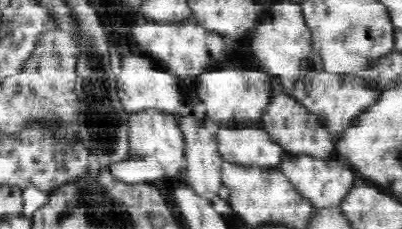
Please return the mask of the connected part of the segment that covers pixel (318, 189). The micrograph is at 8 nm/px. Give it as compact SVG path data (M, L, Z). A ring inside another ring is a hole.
M284 152L279 167L295 186L295 189L306 197L313 207L340 207L343 201L343 195L349 192L349 189L355 185L357 181L353 179L353 171L347 169L345 165L341 165L338 158L315 158L313 155L295 155L293 153Z

